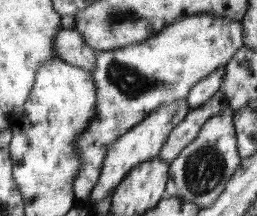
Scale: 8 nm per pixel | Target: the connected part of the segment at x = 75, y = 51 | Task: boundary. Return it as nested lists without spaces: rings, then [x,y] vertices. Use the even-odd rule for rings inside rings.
[[[61,29],[55,38],[58,58],[86,71],[94,70],[98,51],[85,43],[84,37],[74,29]]]

